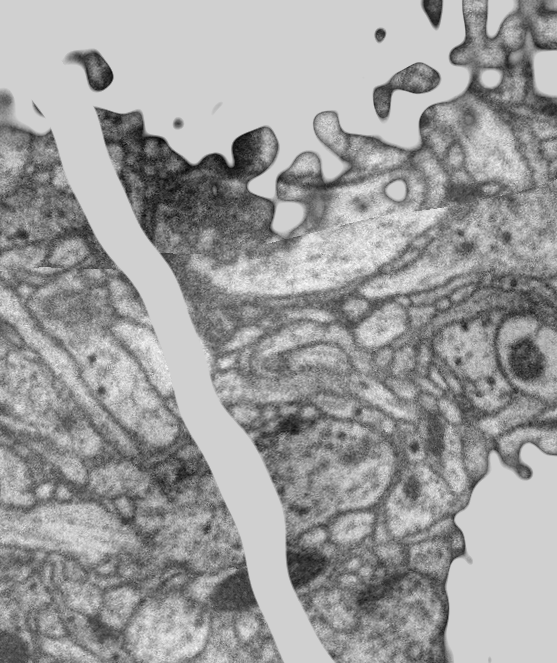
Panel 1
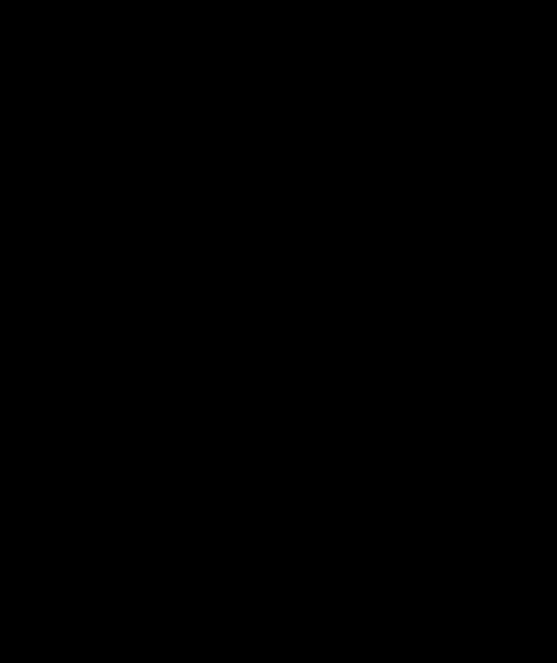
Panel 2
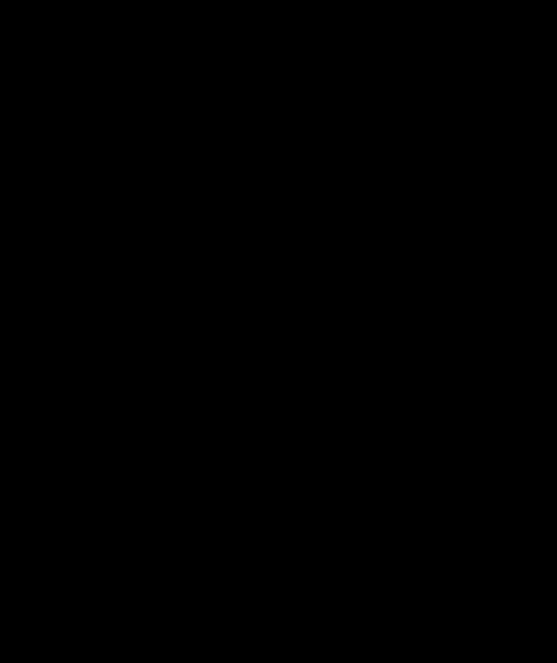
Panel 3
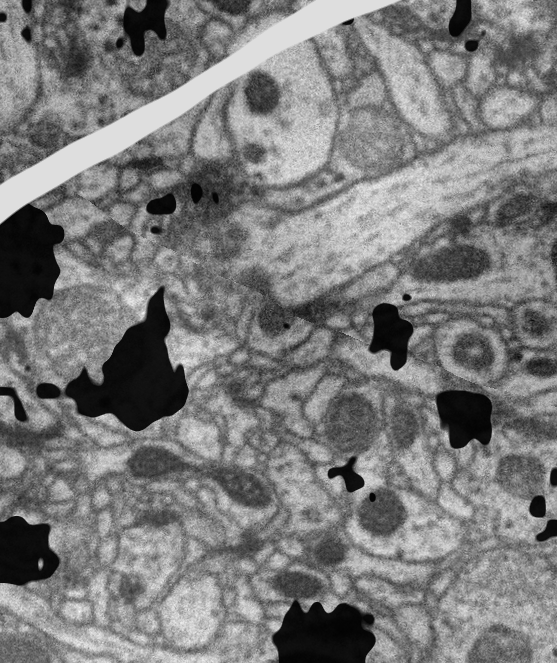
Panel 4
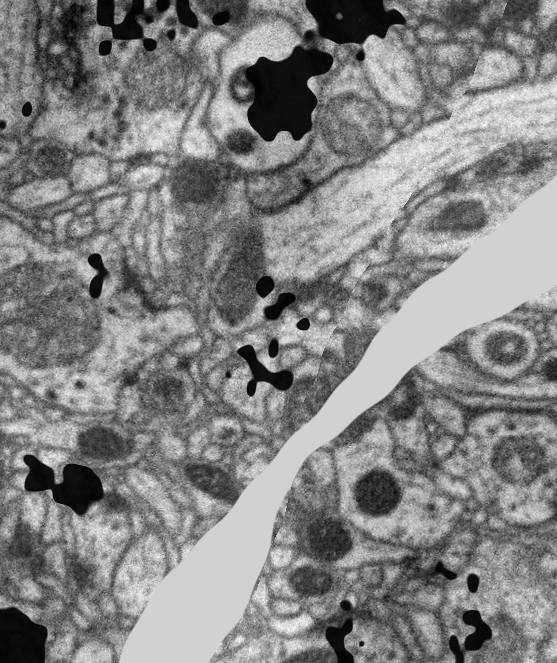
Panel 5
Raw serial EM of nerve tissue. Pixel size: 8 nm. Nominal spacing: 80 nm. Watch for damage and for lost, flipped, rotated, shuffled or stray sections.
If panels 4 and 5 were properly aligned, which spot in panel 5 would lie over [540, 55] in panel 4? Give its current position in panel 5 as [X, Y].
[539, 19]

